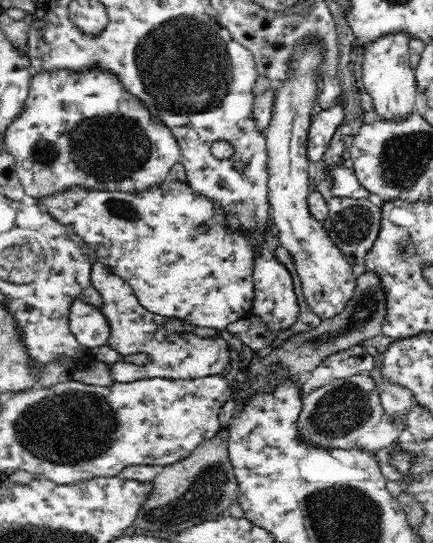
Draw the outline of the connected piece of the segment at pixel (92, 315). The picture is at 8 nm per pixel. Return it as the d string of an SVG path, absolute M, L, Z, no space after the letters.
M79 299L72 304L70 330L83 349L108 346L112 337L110 319L102 309Z

